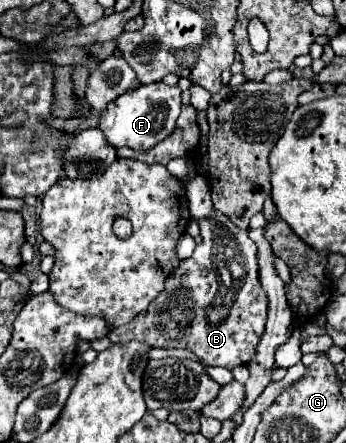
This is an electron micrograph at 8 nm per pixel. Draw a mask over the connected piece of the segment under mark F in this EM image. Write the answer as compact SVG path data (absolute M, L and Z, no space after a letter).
M164 82L140 86L110 102L110 106L106 106L106 112L102 112L104 116L100 116L98 128L106 134L108 142L114 148L128 146L134 150L146 150L174 132L176 118L180 116L180 106L178 86L166 86Z

